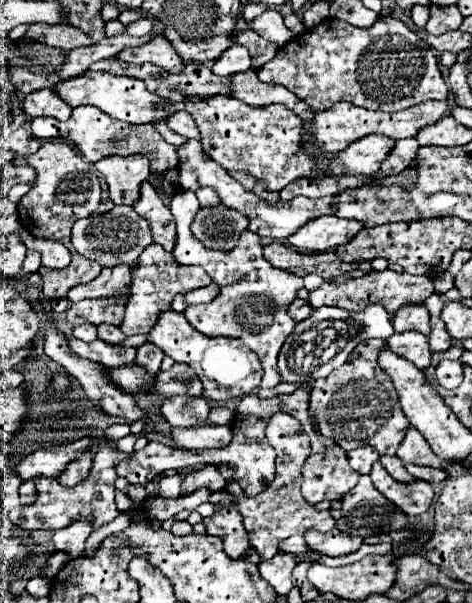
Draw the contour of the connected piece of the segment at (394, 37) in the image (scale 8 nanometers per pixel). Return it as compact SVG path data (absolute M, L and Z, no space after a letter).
M379 17L367 29L337 19L325 21L329 21L327 27L321 23L279 47L277 55L257 71L259 81L287 87L315 113L339 101L395 113L427 99L447 99L447 85L439 69L437 51L429 49L403 21Z

